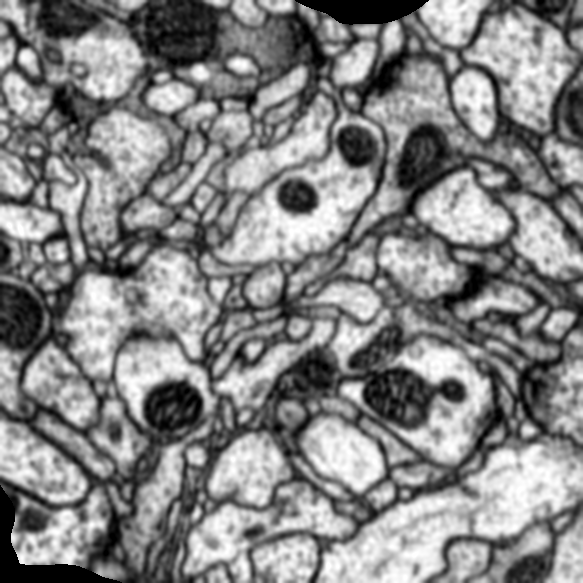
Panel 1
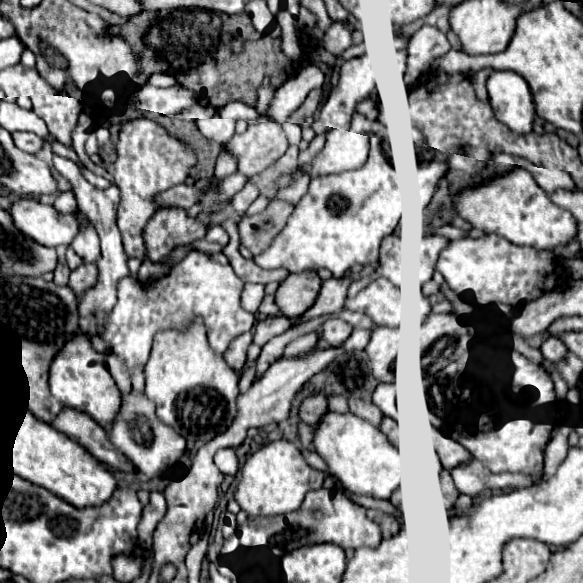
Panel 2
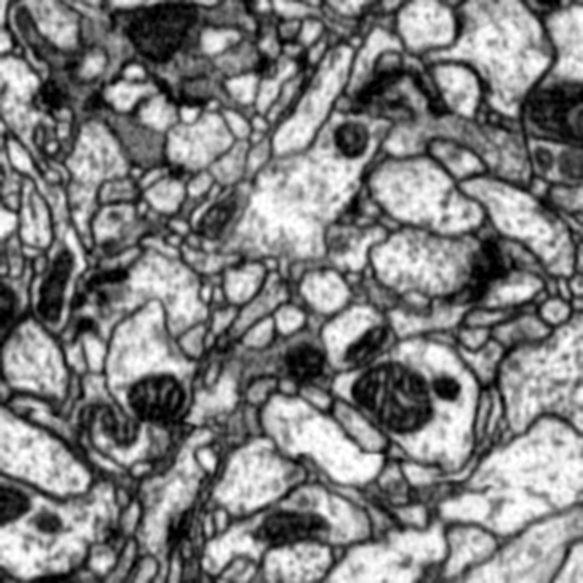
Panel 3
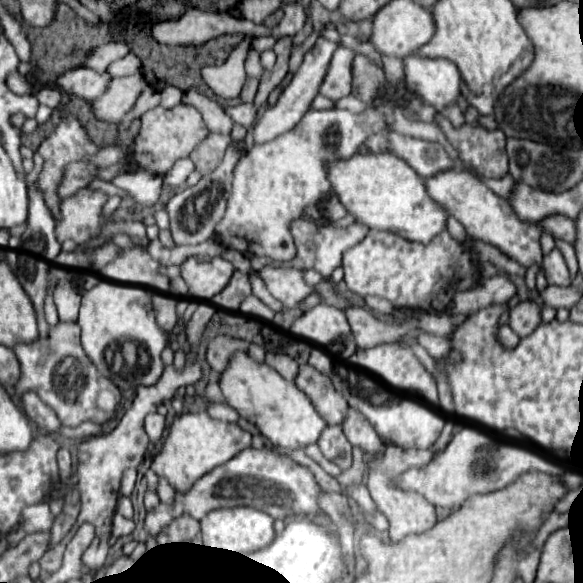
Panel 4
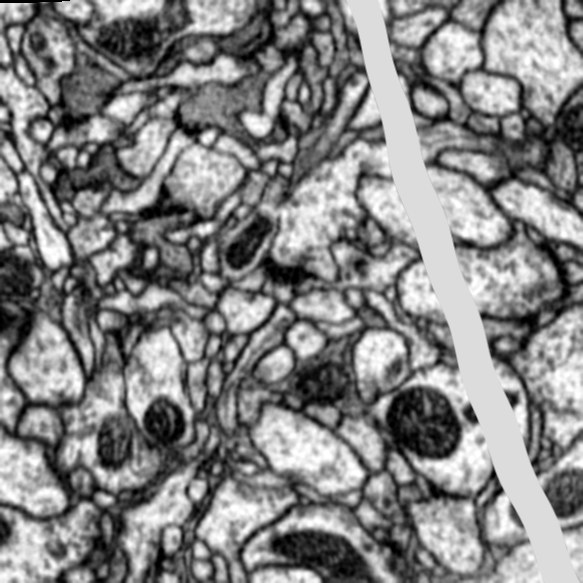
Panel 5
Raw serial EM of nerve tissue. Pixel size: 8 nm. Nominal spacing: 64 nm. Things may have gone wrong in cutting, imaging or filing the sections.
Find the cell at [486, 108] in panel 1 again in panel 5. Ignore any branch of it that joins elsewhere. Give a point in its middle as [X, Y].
[490, 95]

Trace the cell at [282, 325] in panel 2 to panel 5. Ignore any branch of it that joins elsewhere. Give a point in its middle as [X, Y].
[234, 348]

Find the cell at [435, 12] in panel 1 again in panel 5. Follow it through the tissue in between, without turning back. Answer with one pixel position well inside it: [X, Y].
[452, 50]

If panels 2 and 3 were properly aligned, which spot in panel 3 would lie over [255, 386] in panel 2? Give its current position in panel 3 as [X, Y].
[213, 377]

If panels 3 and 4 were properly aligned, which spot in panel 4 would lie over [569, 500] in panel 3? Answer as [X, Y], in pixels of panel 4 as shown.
[515, 475]

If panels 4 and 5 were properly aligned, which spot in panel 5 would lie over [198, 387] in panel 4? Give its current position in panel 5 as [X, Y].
[237, 449]

